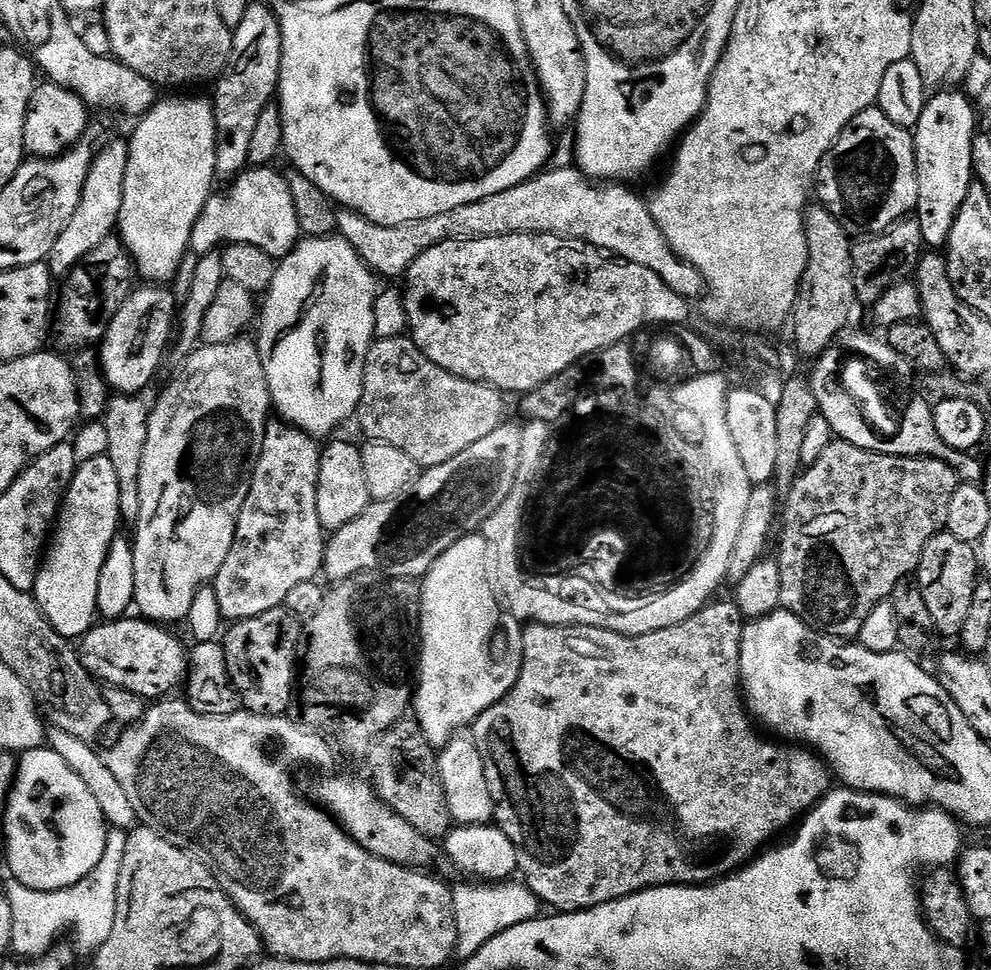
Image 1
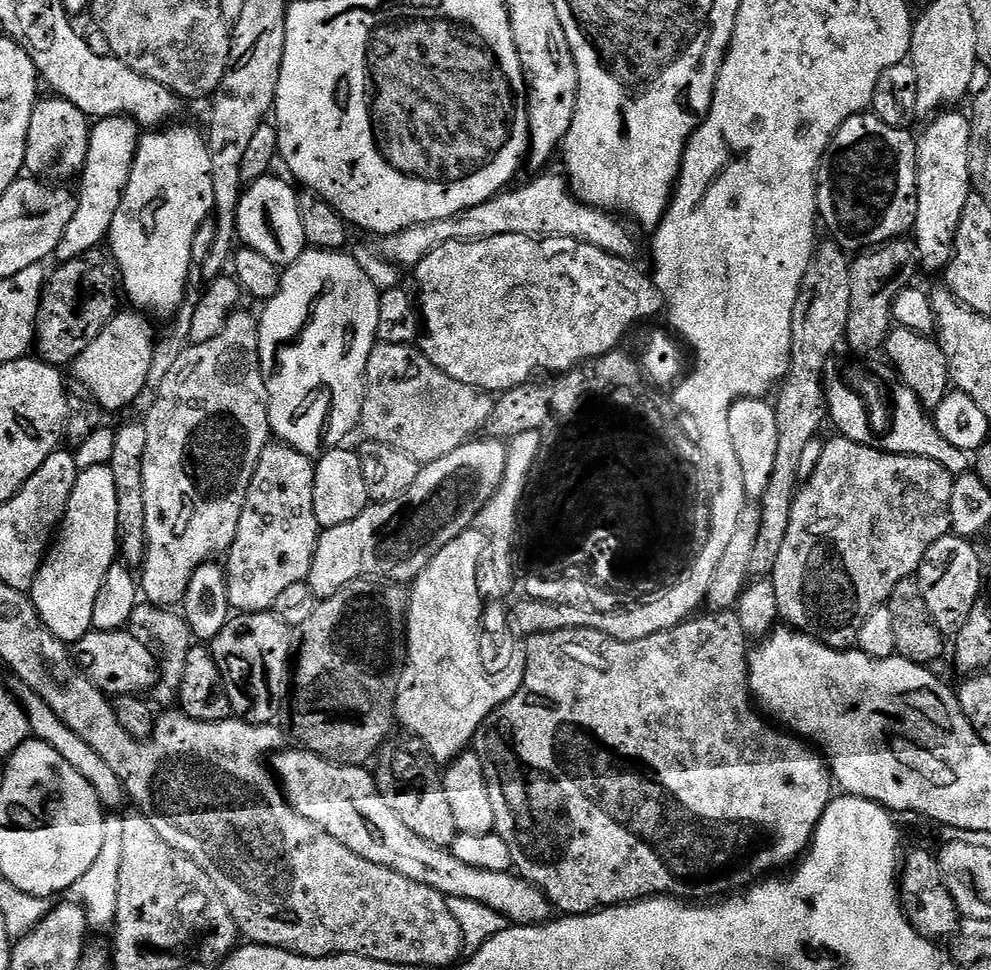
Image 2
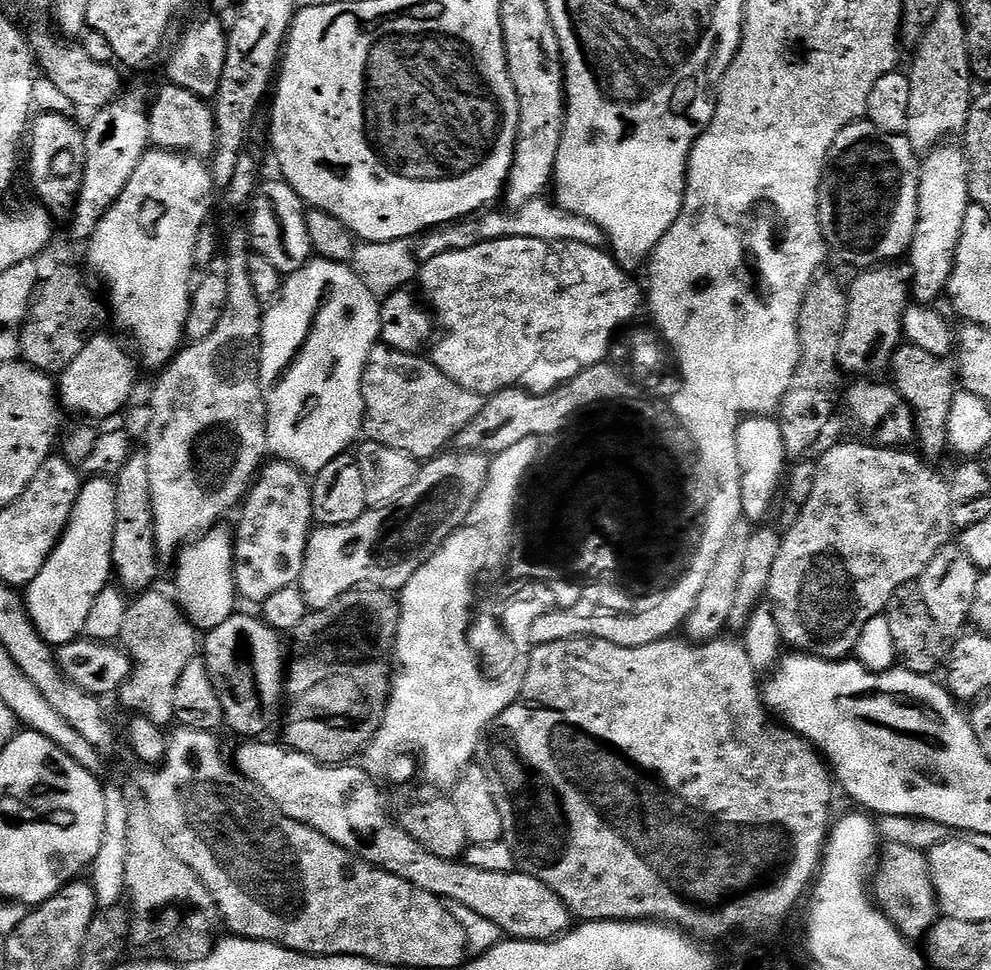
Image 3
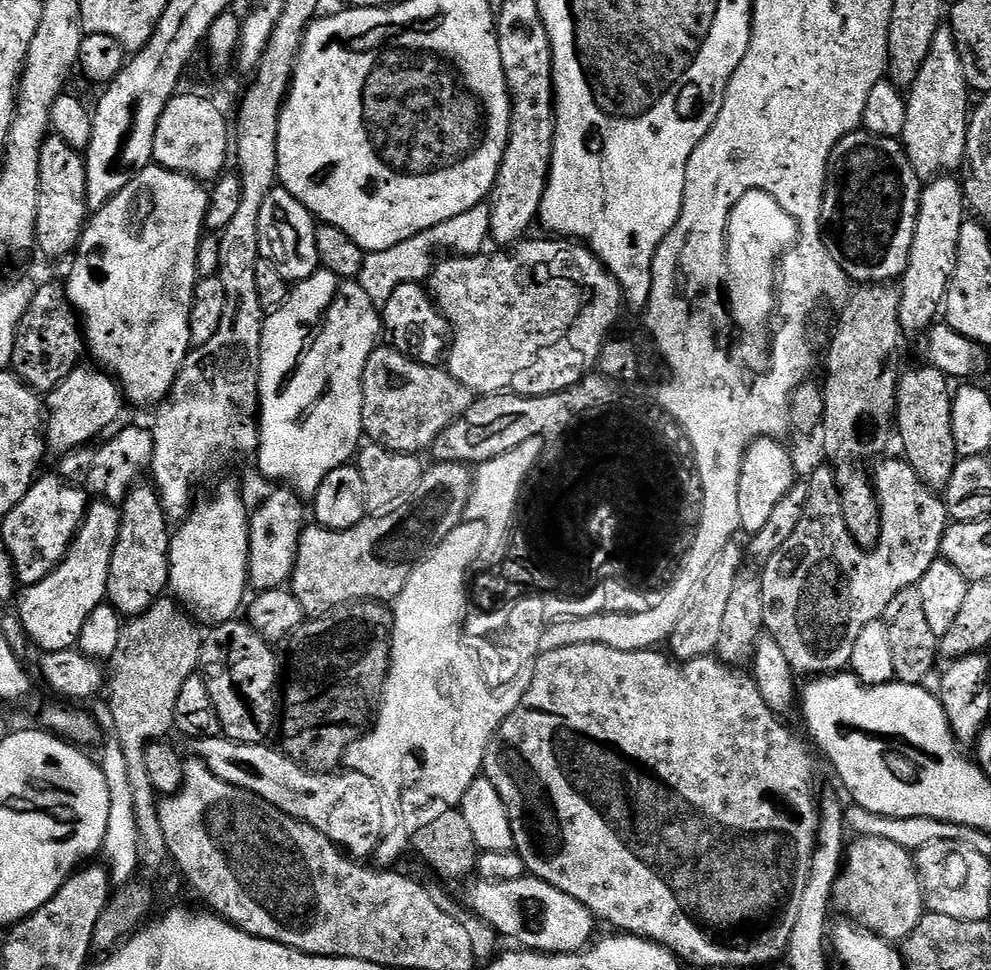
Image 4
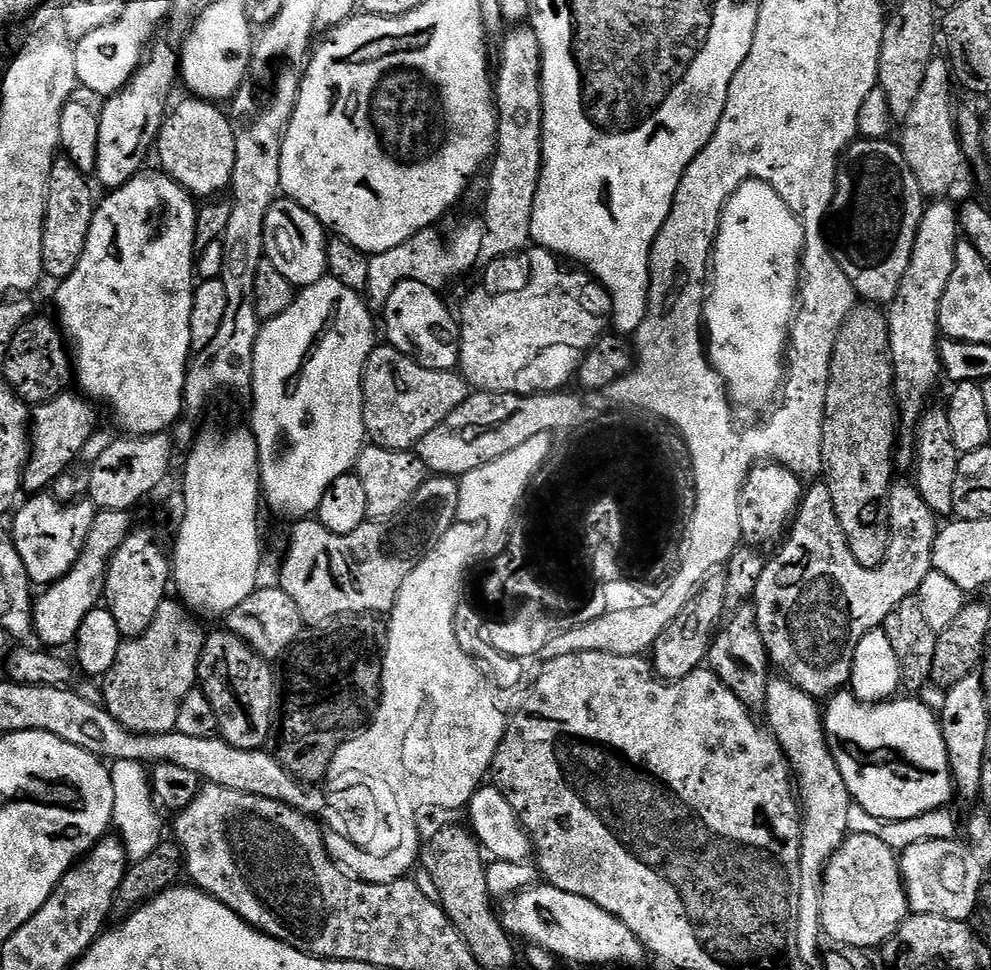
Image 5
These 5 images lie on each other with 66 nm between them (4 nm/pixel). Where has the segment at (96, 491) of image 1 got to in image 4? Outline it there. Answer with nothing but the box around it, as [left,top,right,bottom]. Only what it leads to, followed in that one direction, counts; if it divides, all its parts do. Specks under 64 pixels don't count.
[19,499,120,653]

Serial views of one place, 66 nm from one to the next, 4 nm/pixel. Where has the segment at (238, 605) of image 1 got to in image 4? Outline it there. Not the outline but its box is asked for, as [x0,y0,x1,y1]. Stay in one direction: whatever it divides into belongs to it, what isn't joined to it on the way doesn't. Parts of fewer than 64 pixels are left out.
[248,486,306,592]

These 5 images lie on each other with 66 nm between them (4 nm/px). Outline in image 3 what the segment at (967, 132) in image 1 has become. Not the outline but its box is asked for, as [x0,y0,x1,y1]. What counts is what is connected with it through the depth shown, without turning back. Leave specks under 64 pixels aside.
[910,142,970,306]

